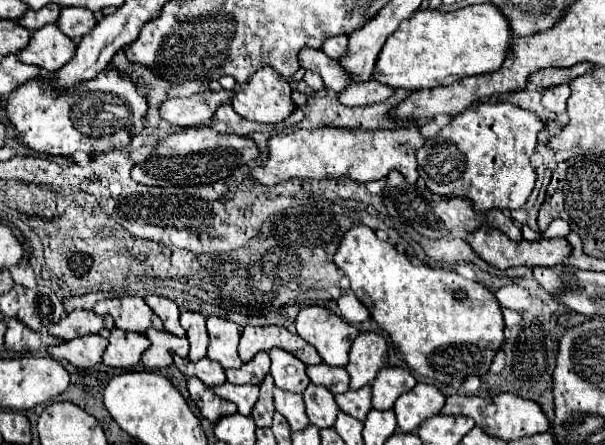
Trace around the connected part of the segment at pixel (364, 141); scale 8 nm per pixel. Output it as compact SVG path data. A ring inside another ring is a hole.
M321 126L315 130L293 130L281 136L273 136L269 146L269 158L265 164L253 168L249 176L263 186L275 186L291 178L349 178L355 182L371 182L385 178L391 170L405 176L407 182L415 184L417 158L415 152L425 144L417 126L409 128L385 128L385 130L349 130Z

